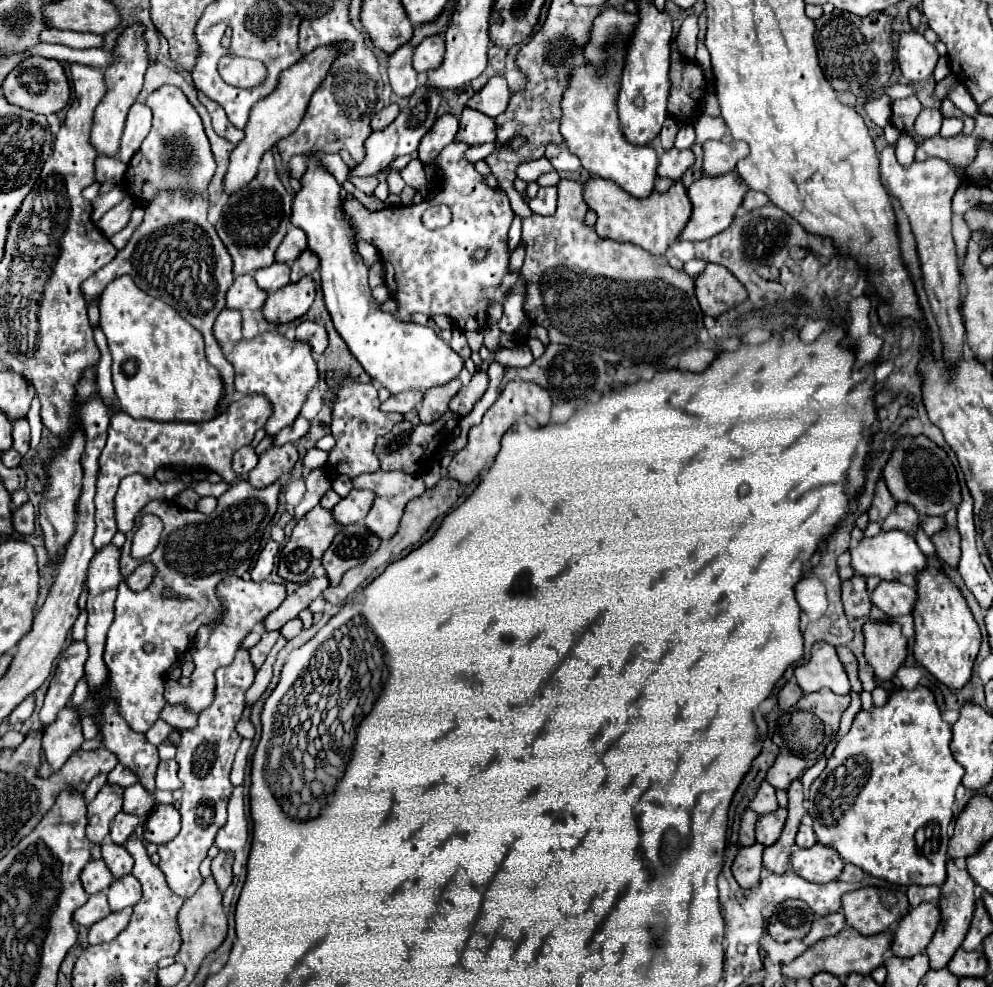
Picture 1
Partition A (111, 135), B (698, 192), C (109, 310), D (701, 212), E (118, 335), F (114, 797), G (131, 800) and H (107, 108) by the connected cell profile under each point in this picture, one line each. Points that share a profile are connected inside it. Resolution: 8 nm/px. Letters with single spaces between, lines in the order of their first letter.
A H
B D
C E
F
G

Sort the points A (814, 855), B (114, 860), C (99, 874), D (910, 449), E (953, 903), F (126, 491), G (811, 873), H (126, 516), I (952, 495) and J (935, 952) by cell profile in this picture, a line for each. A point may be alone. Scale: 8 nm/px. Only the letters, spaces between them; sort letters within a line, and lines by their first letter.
A G
B
C
D I
E J
F H

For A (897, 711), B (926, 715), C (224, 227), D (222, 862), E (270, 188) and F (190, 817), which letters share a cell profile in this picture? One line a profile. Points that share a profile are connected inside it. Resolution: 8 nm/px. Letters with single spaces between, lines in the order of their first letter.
A B
C E
D
F

